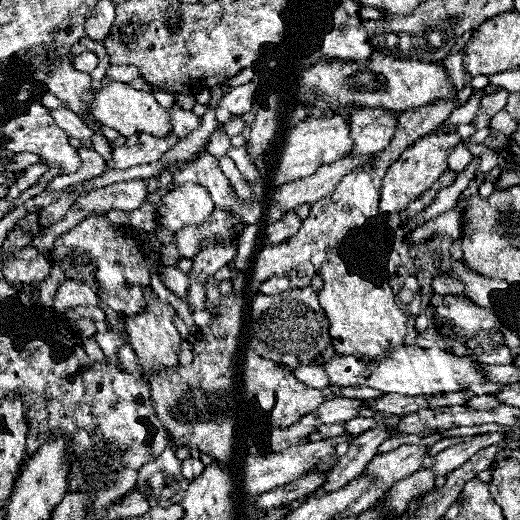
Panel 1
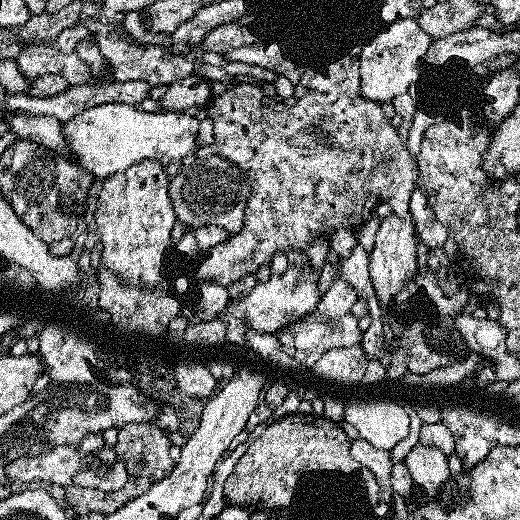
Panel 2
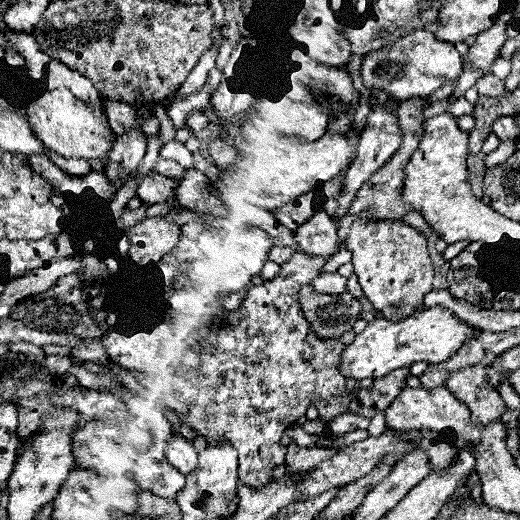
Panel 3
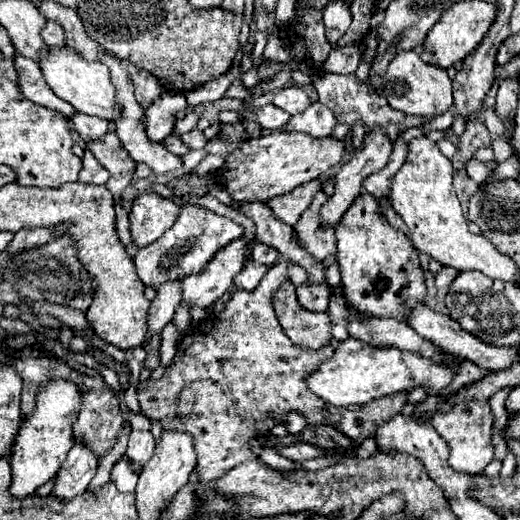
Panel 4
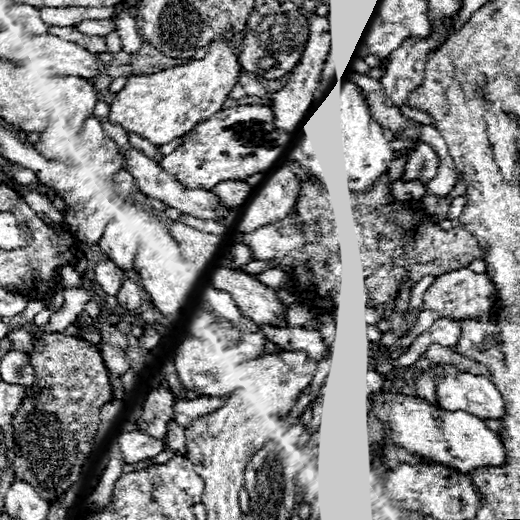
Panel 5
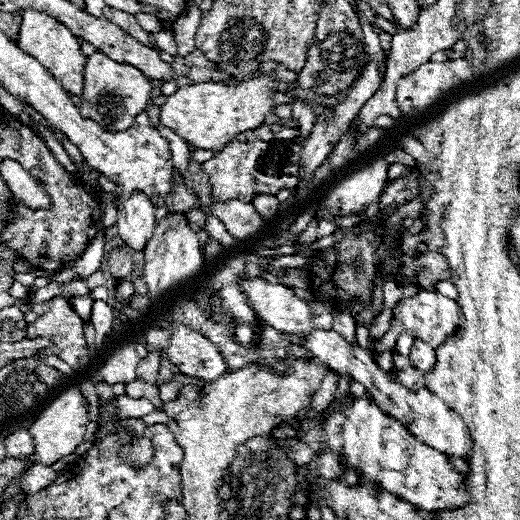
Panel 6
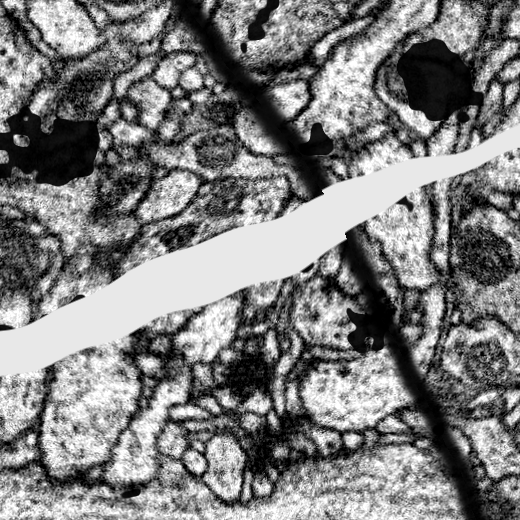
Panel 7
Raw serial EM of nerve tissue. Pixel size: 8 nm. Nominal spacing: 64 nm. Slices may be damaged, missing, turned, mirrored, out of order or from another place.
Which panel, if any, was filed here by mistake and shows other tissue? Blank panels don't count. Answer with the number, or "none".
none

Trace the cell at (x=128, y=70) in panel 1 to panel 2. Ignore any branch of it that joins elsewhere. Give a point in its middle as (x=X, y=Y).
(x=378, y=460)

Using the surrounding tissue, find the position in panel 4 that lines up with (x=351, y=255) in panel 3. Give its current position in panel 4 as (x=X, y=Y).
(x=340, y=256)

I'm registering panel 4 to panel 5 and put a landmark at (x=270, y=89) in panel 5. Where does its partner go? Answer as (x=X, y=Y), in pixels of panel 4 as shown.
(x=434, y=296)

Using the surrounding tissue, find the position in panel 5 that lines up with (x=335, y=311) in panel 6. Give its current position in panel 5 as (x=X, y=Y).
(x=323, y=312)

